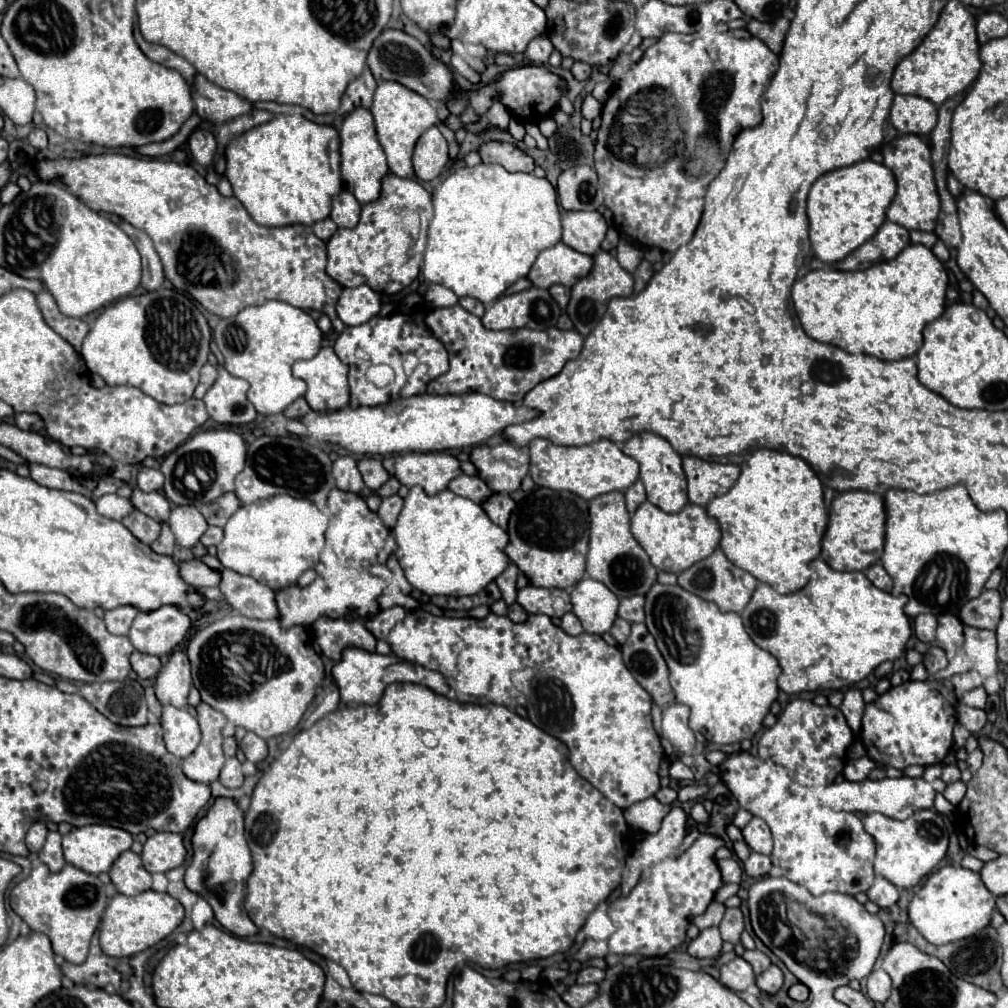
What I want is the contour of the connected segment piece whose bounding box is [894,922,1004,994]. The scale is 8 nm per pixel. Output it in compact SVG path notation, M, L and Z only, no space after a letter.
M906 922L906 924L898 924L898 926L894 928L894 940L896 940L896 942L910 942L910 944L918 946L922 952L940 958L940 960L950 968L950 972L952 972L954 976L958 976L958 978L962 978L962 980L966 980L966 982L970 982L970 984L976 984L976 986L980 986L980 988L984 988L984 990L988 990L988 992L998 994L998 992L1004 988L1004 984L1002 984L1002 980L1000 980L1002 948L1000 948L996 930L990 928L990 926L984 928L982 932L978 932L978 934L972 936L972 938L958 940L958 942L952 942L952 944L944 944L944 946L934 946L934 944L930 944L928 940L924 940L924 938L920 936L920 932L918 932L910 922Z

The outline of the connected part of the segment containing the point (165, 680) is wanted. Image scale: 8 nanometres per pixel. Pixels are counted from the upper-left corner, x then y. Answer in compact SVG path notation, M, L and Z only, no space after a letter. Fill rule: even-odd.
M176 650L170 654L168 662L162 666L160 674L156 676L156 696L160 704L186 708L190 686L192 686L190 660L184 650Z

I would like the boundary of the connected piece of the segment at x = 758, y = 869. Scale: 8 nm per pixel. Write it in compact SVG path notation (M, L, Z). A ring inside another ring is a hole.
M752 852L750 858L744 862L744 872L746 872L750 878L768 876L770 868L772 868L770 856L764 856L764 854L758 854L758 852Z

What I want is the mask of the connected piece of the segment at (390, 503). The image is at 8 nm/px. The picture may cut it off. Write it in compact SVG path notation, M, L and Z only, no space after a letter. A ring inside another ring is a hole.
M398 494L388 496L388 498L382 500L382 504L378 508L378 516L380 516L380 520L384 522L386 528L392 528L396 524L396 520L398 520L398 516L402 512L402 504L404 502L402 502L402 498Z

